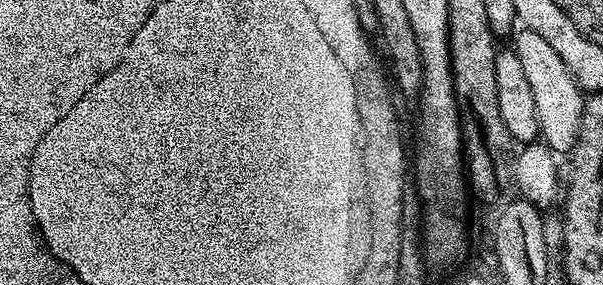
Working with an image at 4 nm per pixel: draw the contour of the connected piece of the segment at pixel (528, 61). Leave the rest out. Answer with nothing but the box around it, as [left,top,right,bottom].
[512,28,584,152]

